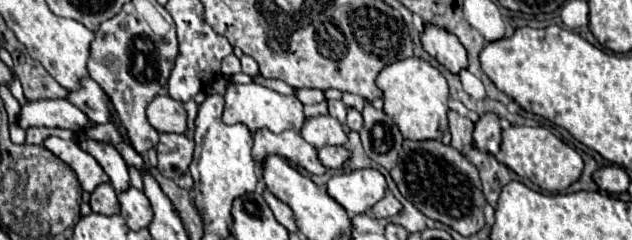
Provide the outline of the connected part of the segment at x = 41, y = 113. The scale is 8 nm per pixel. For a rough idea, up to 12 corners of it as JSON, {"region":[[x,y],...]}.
{"region":[[34,100],[20,110],[22,128],[68,128],[90,118],[68,100]]}

